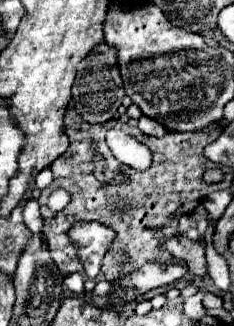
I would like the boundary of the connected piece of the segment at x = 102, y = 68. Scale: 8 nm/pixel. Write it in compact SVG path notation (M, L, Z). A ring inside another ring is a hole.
M99 42L99 46L93 46L93 50L81 60L77 68L77 78L73 84L73 106L83 116L83 120L91 124L101 124L117 114L123 96L125 86L117 66L117 48L109 46L107 42Z

